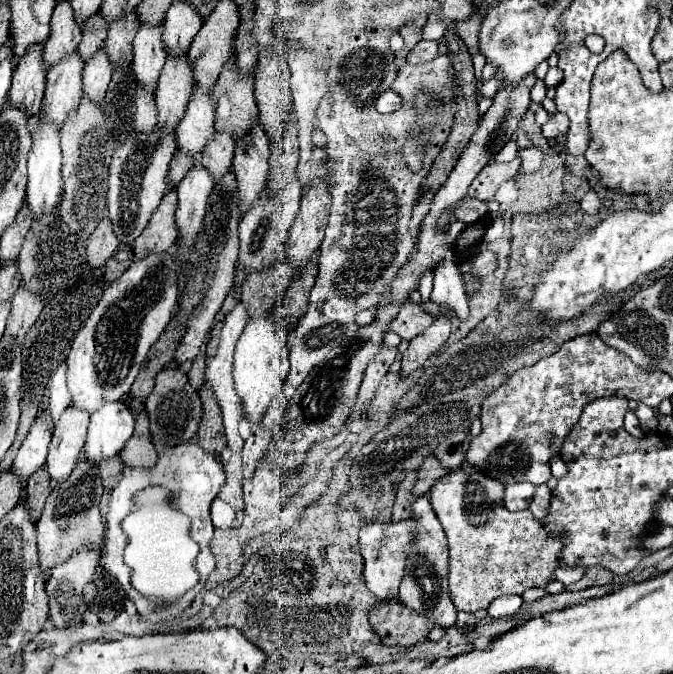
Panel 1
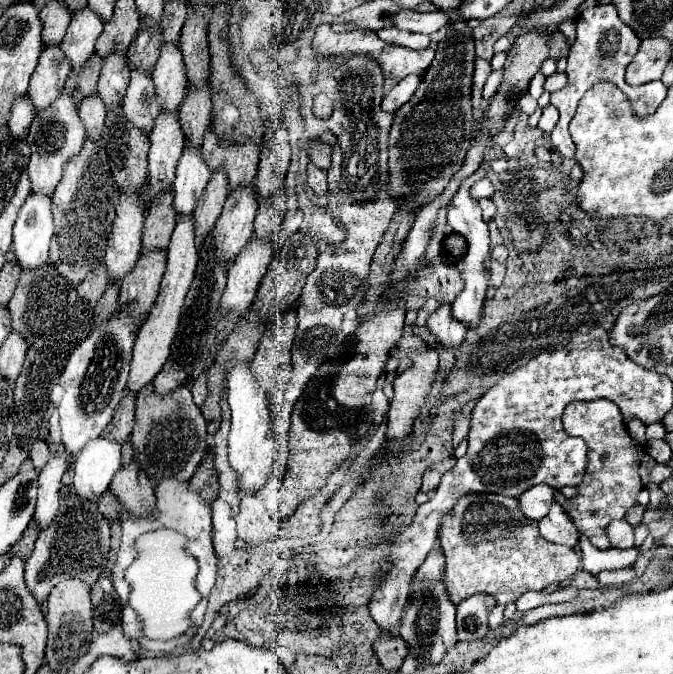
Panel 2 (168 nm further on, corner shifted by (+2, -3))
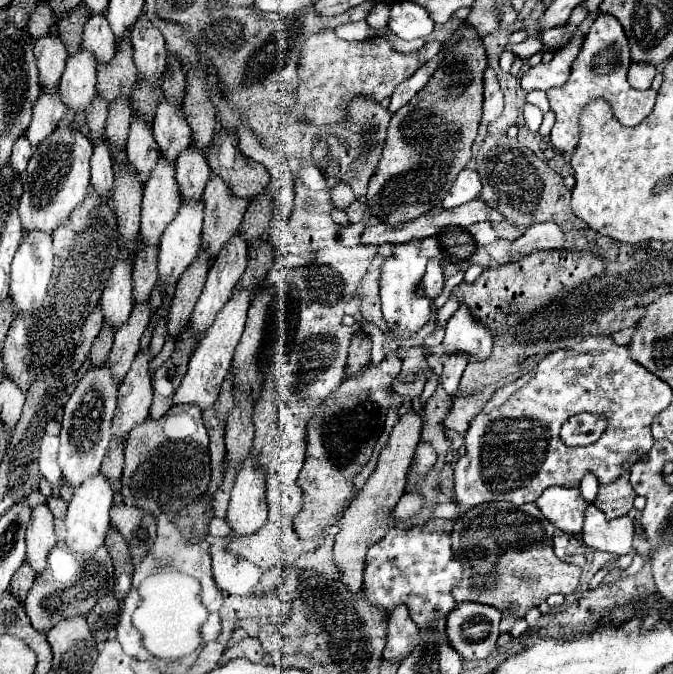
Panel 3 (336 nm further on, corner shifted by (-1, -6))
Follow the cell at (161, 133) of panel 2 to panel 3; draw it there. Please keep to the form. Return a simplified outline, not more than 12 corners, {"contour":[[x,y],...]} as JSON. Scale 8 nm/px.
{"contour":[[157,161],[143,191],[141,239],[157,247],[179,211],[175,167]]}

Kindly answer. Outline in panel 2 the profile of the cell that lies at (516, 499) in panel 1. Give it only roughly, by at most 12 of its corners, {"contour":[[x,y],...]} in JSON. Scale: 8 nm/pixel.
{"contour":[[540,484],[518,496],[520,512],[530,520],[548,514],[554,488]]}

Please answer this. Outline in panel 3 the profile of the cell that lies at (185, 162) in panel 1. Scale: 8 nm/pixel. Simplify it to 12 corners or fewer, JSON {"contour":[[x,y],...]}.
{"contour":[[157,247],[133,263],[133,303],[145,303],[157,281]]}

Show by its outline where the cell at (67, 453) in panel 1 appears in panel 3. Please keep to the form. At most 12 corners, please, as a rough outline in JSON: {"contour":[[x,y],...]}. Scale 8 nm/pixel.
{"contour":[[47,503],[33,509],[27,525],[27,559],[41,575],[57,543]]}

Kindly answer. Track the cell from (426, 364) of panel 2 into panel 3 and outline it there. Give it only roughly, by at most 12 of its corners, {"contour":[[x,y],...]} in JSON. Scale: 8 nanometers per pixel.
{"contour":[[413,409],[341,519],[333,561],[361,591],[363,559],[387,533],[421,435]]}

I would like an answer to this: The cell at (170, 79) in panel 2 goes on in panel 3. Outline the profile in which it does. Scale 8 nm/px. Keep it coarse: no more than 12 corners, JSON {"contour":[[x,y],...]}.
{"contour":[[171,101],[153,123],[157,151],[175,165],[191,145],[191,129]]}

